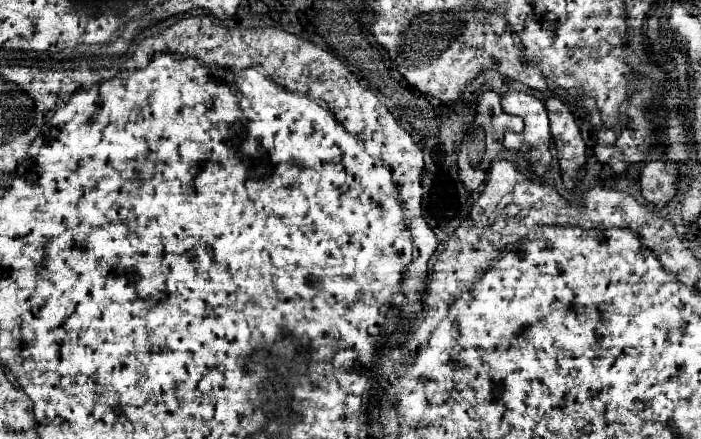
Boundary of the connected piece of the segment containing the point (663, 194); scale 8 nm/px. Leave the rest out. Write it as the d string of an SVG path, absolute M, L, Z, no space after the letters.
M646 161L640 169L642 197L656 209L662 209L676 193L678 163L672 161Z

